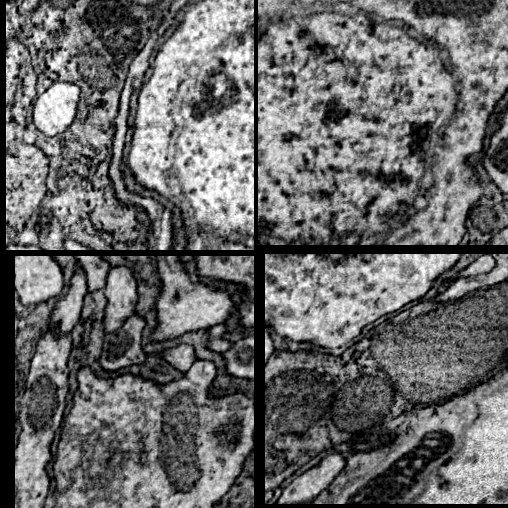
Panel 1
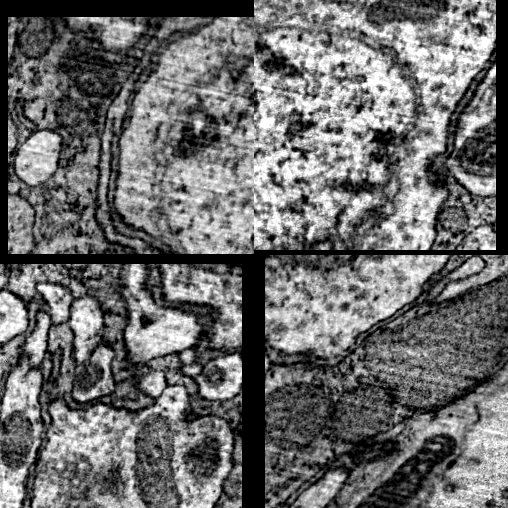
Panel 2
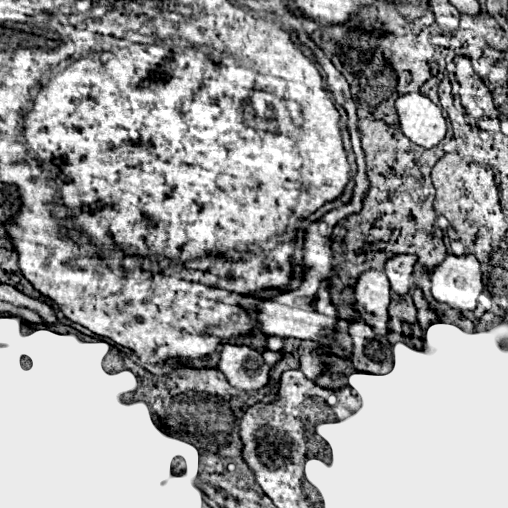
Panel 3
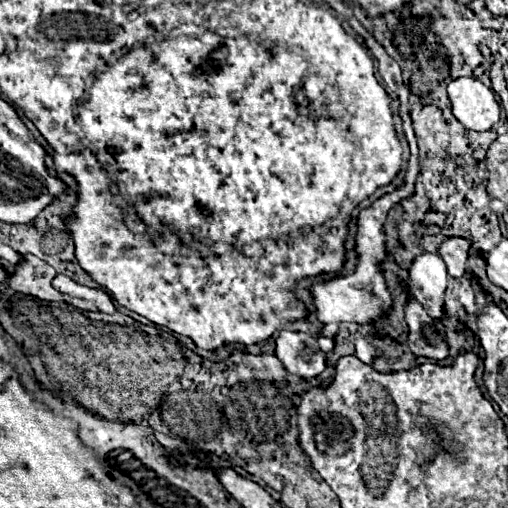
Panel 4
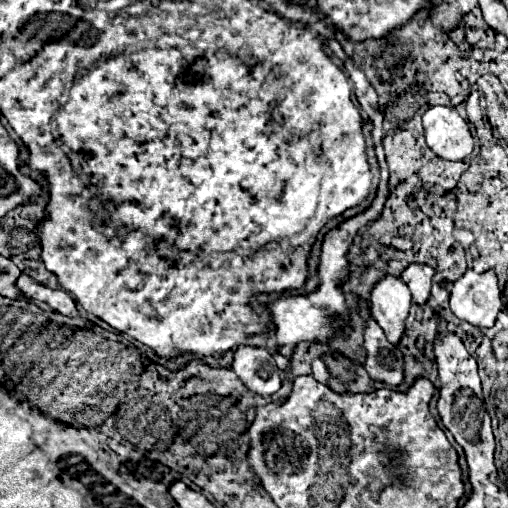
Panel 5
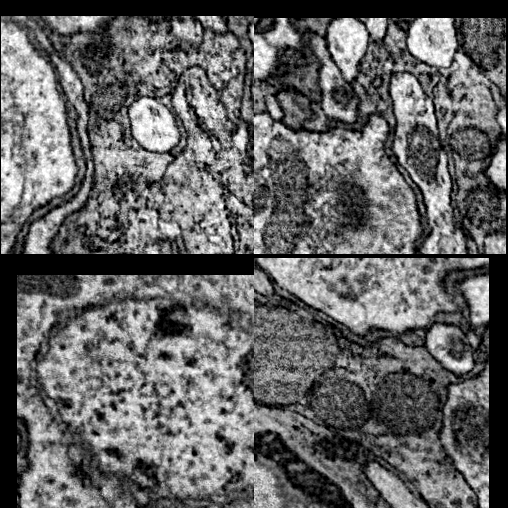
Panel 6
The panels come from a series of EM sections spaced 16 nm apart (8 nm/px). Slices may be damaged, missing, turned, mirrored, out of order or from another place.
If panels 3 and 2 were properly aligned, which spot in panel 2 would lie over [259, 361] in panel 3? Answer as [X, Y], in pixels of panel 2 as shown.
[207, 372]

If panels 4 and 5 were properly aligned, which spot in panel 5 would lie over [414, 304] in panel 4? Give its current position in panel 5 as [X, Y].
[375, 329]

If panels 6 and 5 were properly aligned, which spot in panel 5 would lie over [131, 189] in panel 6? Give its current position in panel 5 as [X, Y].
[424, 197]

